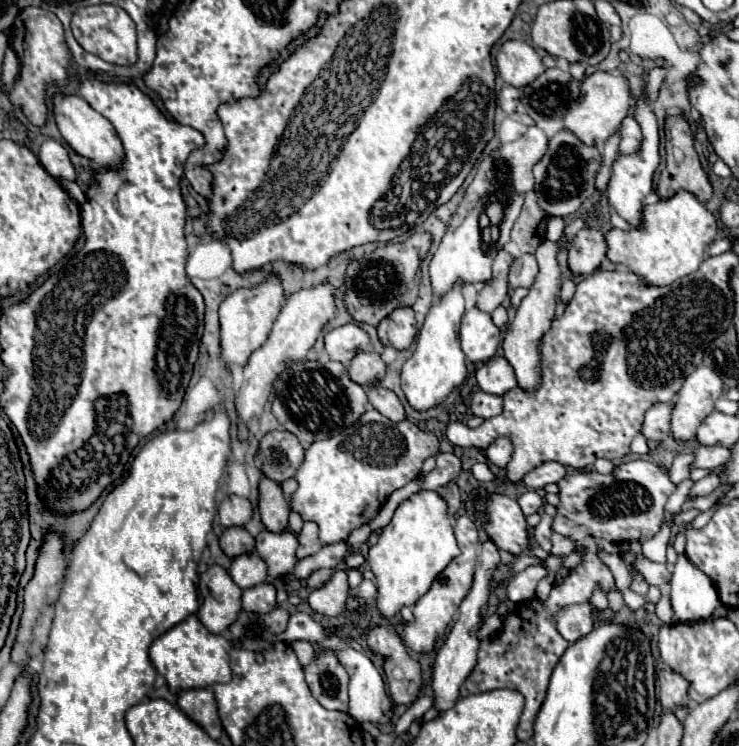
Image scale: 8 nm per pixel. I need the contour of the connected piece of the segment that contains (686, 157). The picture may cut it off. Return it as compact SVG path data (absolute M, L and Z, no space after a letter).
M667 116L665 132L671 132L667 136L667 168L659 176L659 182L657 182L657 188L655 188L657 196L661 200L667 200L667 198L675 196L677 192L685 190L685 192L691 192L693 196L697 196L697 200L701 200L701 204L707 204L713 196L713 188L711 188L711 182L709 182L707 174L703 172L703 166L701 166L697 152L693 148L689 124L685 120L681 120L681 116Z

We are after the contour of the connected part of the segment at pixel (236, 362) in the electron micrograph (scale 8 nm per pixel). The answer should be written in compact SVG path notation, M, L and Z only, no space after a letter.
M263 282L261 286L253 290L237 290L231 296L227 296L219 308L221 318L221 358L225 360L227 370L231 372L233 366L243 366L251 352L257 350L261 344L265 344L273 322L279 314L279 306L283 306L285 294L279 286L279 282Z

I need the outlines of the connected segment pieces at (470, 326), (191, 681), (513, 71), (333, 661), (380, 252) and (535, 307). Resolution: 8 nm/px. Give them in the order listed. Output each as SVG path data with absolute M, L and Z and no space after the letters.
M471 308L461 320L459 336L461 350L465 352L467 360L481 364L495 356L501 340L501 330L491 322L489 314L481 312L479 308Z
M193 614L157 638L149 648L149 658L155 670L167 680L169 690L173 694L179 694L183 690L211 688L213 684L227 684L231 680L229 650L231 650L229 640L225 636L211 634Z
M521 40L503 42L495 60L501 78L515 88L531 84L541 72L545 72L545 66L535 48Z
M319 648L309 666L305 666L305 680L311 694L327 710L347 712L347 686L349 674L337 660L333 650Z
M427 232L413 234L405 242L375 248L361 260L353 260L345 272L345 306L359 324L377 326L395 308L413 306L419 292L421 250L429 250L431 236Z
M565 234L559 240L543 240L535 252L535 258L539 262L539 274L535 278L535 282L529 286L529 294L521 300L521 306L517 308L515 320L509 326L507 334L505 334L505 342L503 342L503 350L505 350L505 358L509 360L509 364L515 370L517 376L517 384L525 390L531 390L539 384L539 340L541 336L549 330L551 322L553 322L553 312L555 312L555 302L557 302L557 294L561 288L561 266L557 262L557 254L561 244L567 242Z

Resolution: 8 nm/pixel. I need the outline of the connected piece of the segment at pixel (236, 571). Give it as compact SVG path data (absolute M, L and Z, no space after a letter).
M241 554L237 558L233 558L231 568L229 568L229 576L233 578L233 582L239 588L253 588L257 584L263 584L267 580L267 566L265 562L255 554Z

